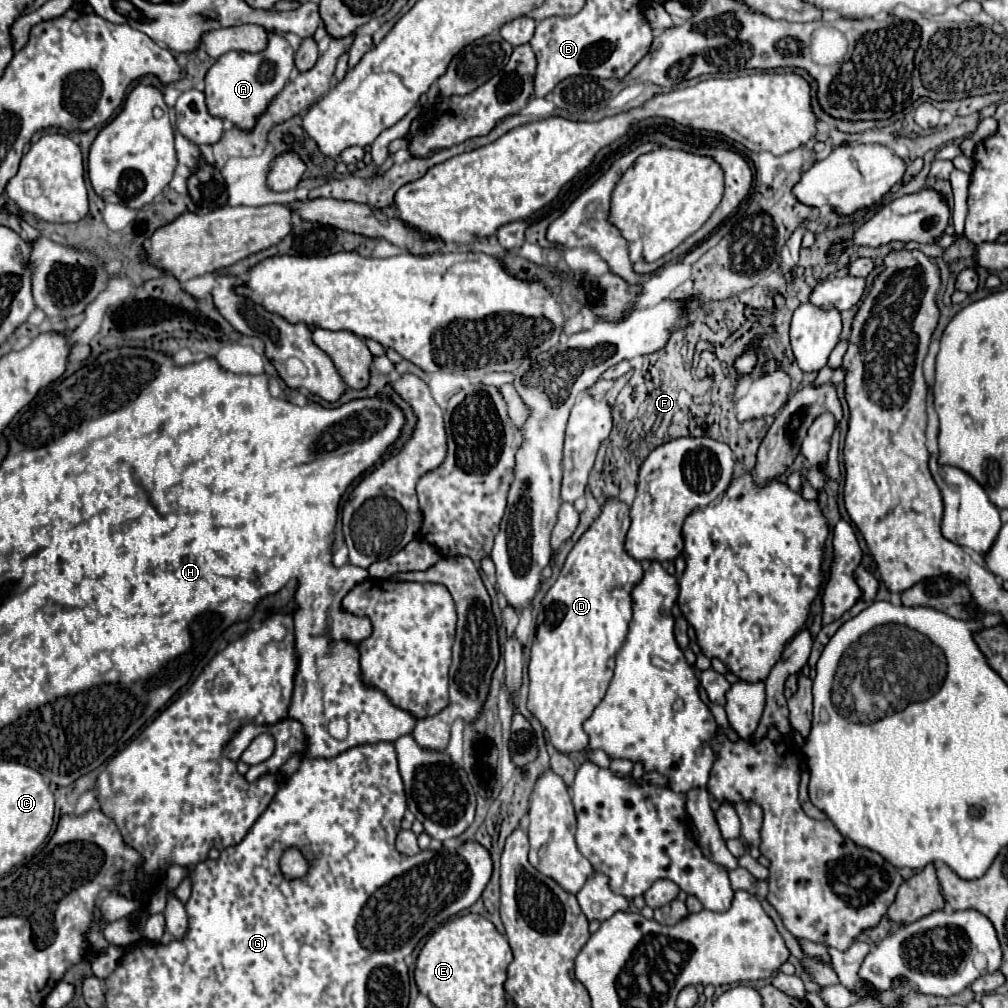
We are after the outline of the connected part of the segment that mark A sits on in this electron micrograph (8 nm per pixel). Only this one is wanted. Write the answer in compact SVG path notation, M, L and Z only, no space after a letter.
M267 30L267 48L261 52L227 52L205 76L205 98L211 114L231 120L243 130L251 130L255 118L267 108L267 102L283 90L293 68L293 48L287 38L275 30Z

